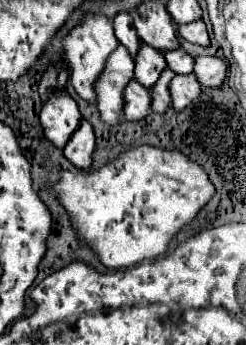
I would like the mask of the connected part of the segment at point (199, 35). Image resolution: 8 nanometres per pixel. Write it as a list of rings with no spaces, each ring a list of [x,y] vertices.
[[[193,21],[193,25],[179,25],[179,33],[189,43],[209,47],[209,35],[207,35],[207,27],[203,21]]]

